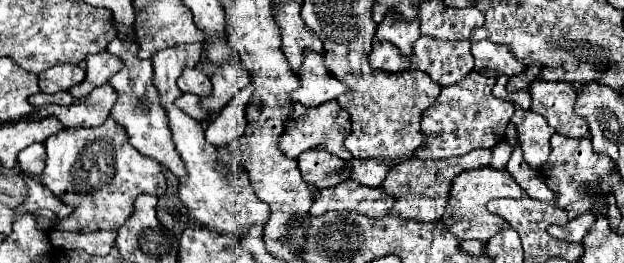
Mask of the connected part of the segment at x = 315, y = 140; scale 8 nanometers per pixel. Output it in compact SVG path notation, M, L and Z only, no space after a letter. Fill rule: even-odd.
M293 102L291 114L285 122L285 130L279 138L279 150L289 158L297 158L305 150L325 148L331 154L341 156L341 160L351 160L353 156L349 154L349 150L345 150L345 144L343 144L345 138L349 136L349 130L351 130L349 114L345 110L341 110L337 102L325 102L325 104L313 106L313 108L305 108L305 106Z

